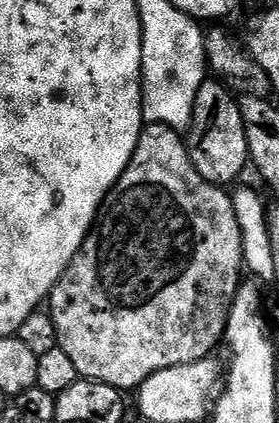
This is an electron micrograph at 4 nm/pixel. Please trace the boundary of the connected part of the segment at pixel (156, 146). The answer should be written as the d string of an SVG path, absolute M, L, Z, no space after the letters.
M145 124L140 133L138 147L126 167L126 171L118 179L118 183L104 198L99 213L96 214L96 224L91 233L82 243L76 253L76 258L70 263L62 279L52 289L50 298L50 316L57 331L59 348L70 357L79 376L89 381L101 381L110 387L121 391L139 390L144 381L160 371L170 367L182 367L195 361L202 361L213 356L216 344L225 340L228 331L228 317L236 304L236 298L241 292L240 272L245 272L246 266L243 253L243 231L239 227L235 203L227 188L211 185L194 167L188 154L185 138L168 125Z

